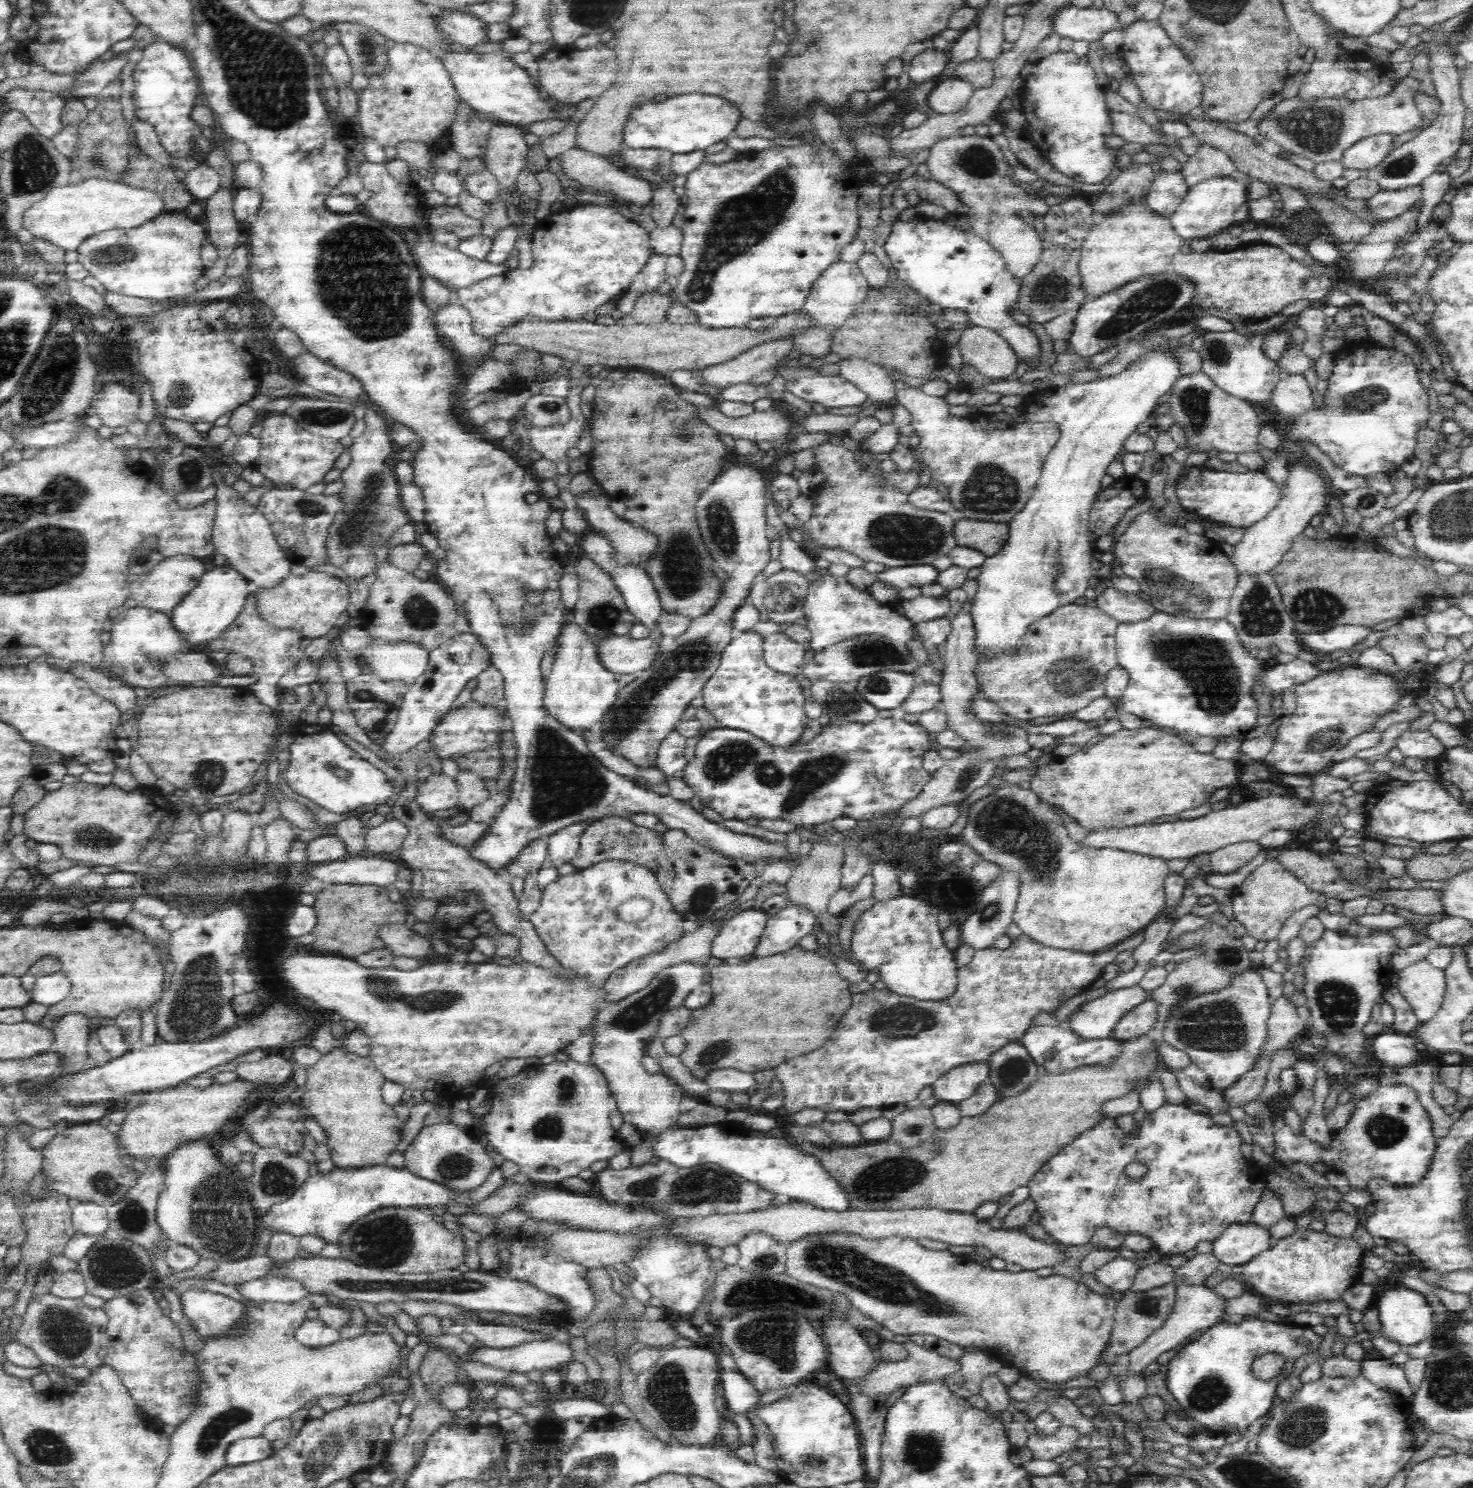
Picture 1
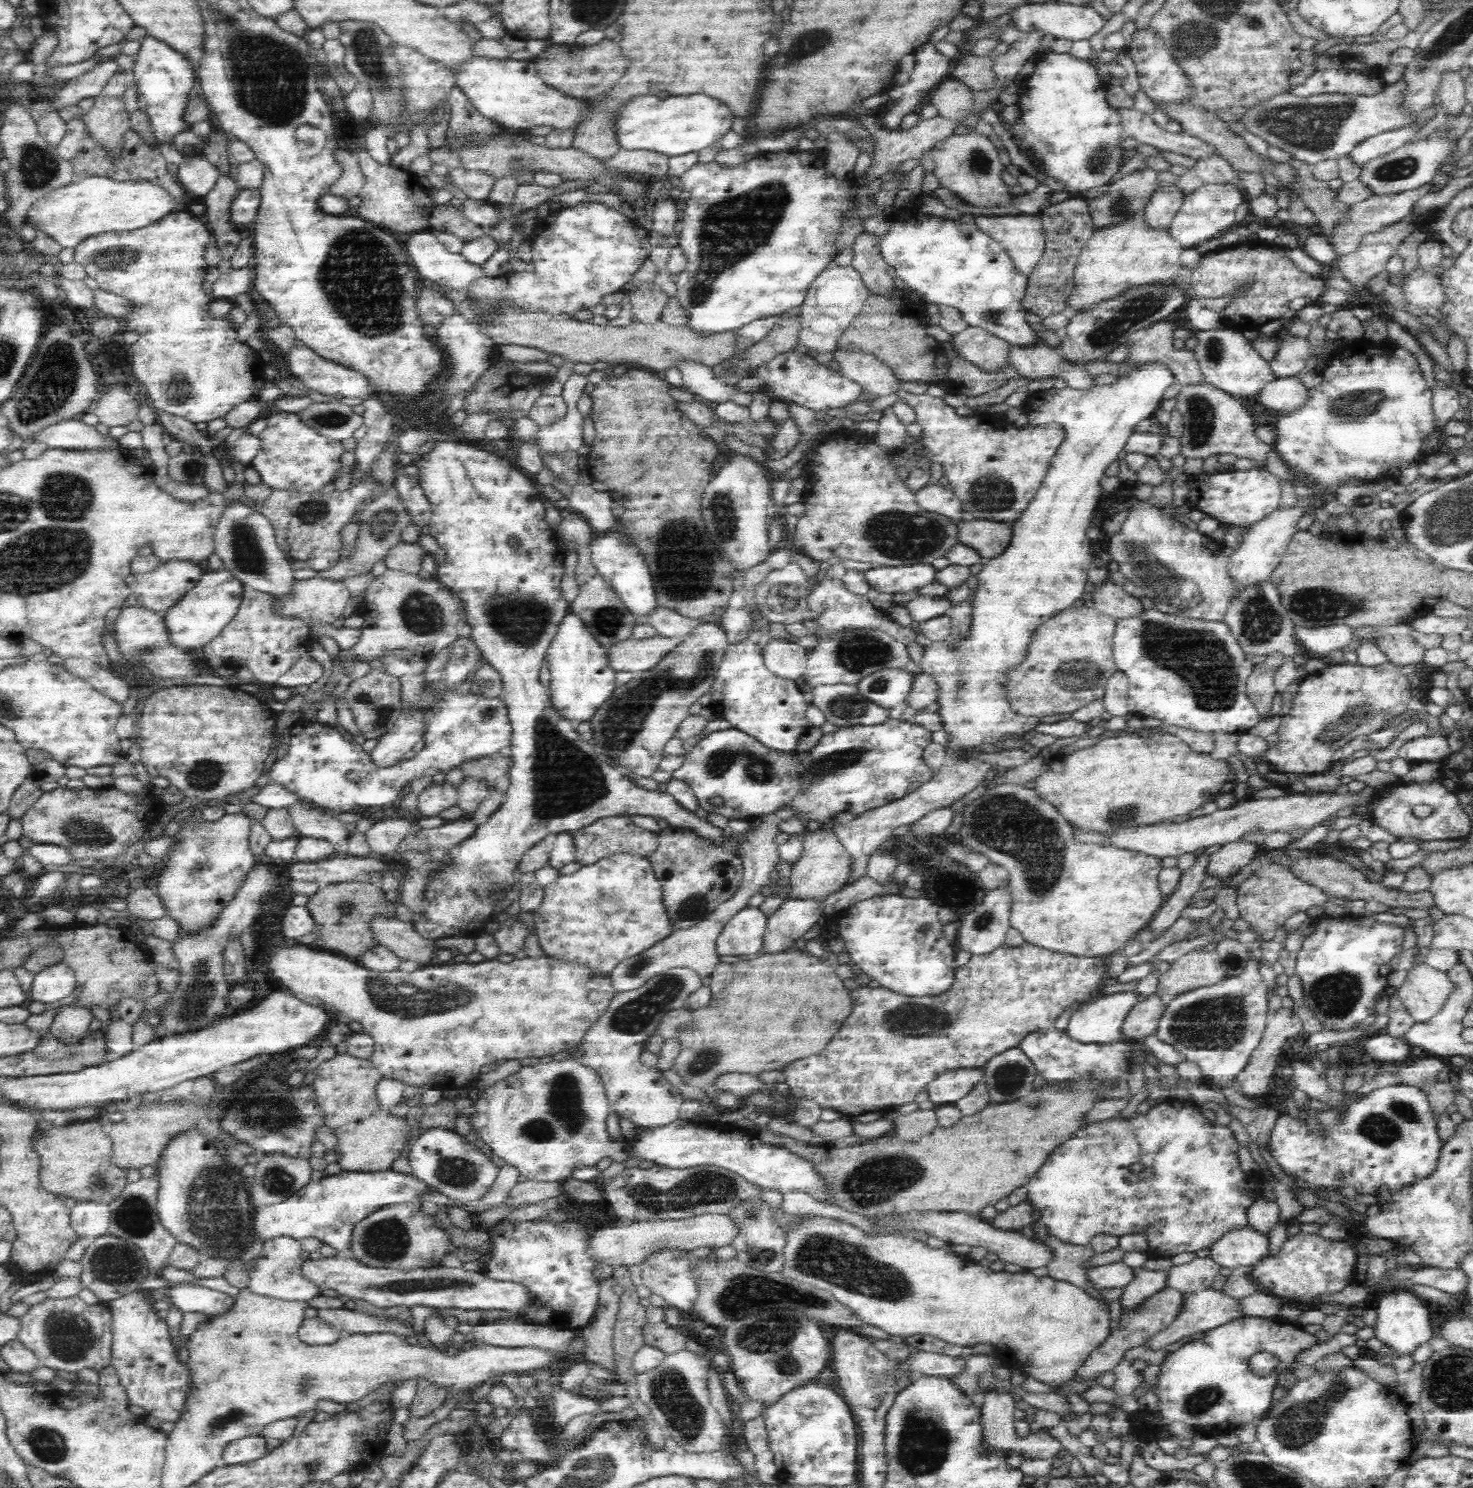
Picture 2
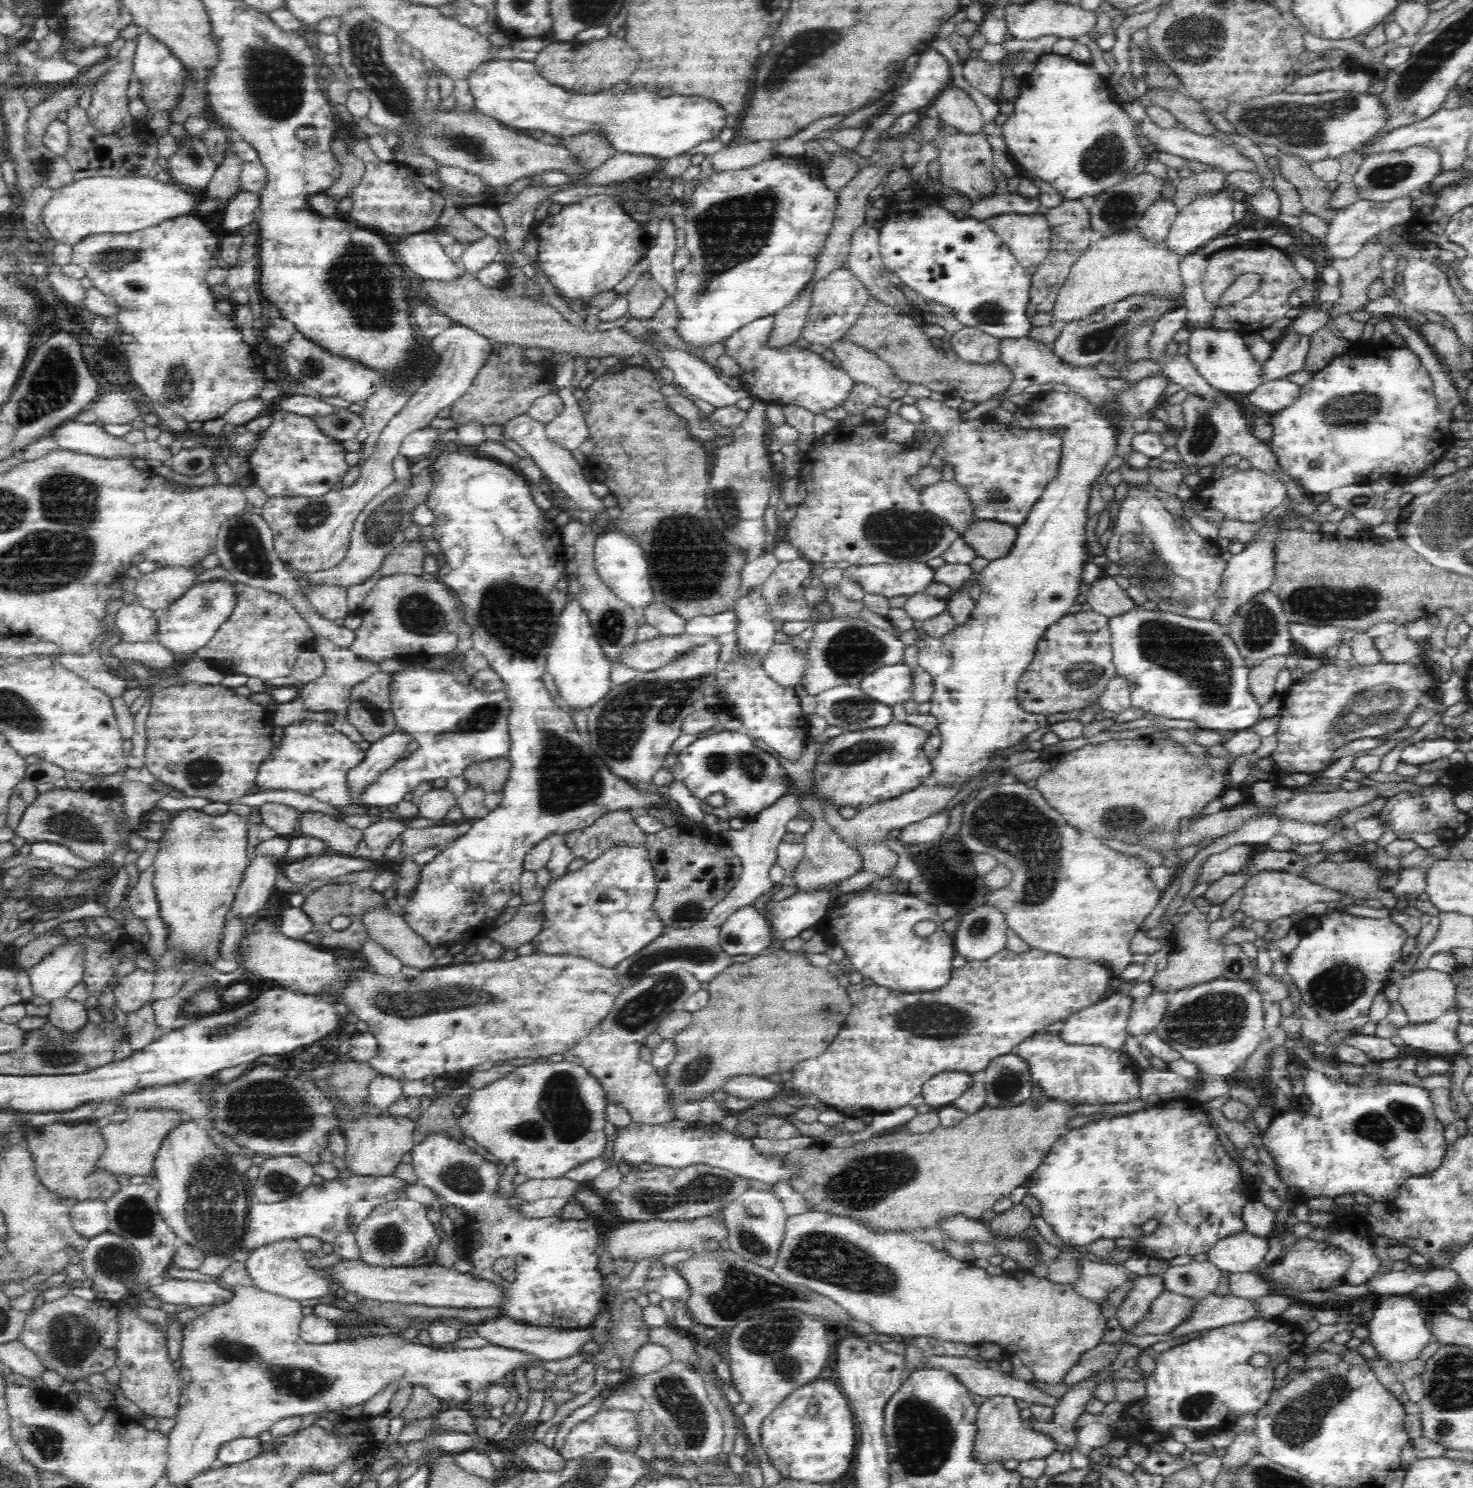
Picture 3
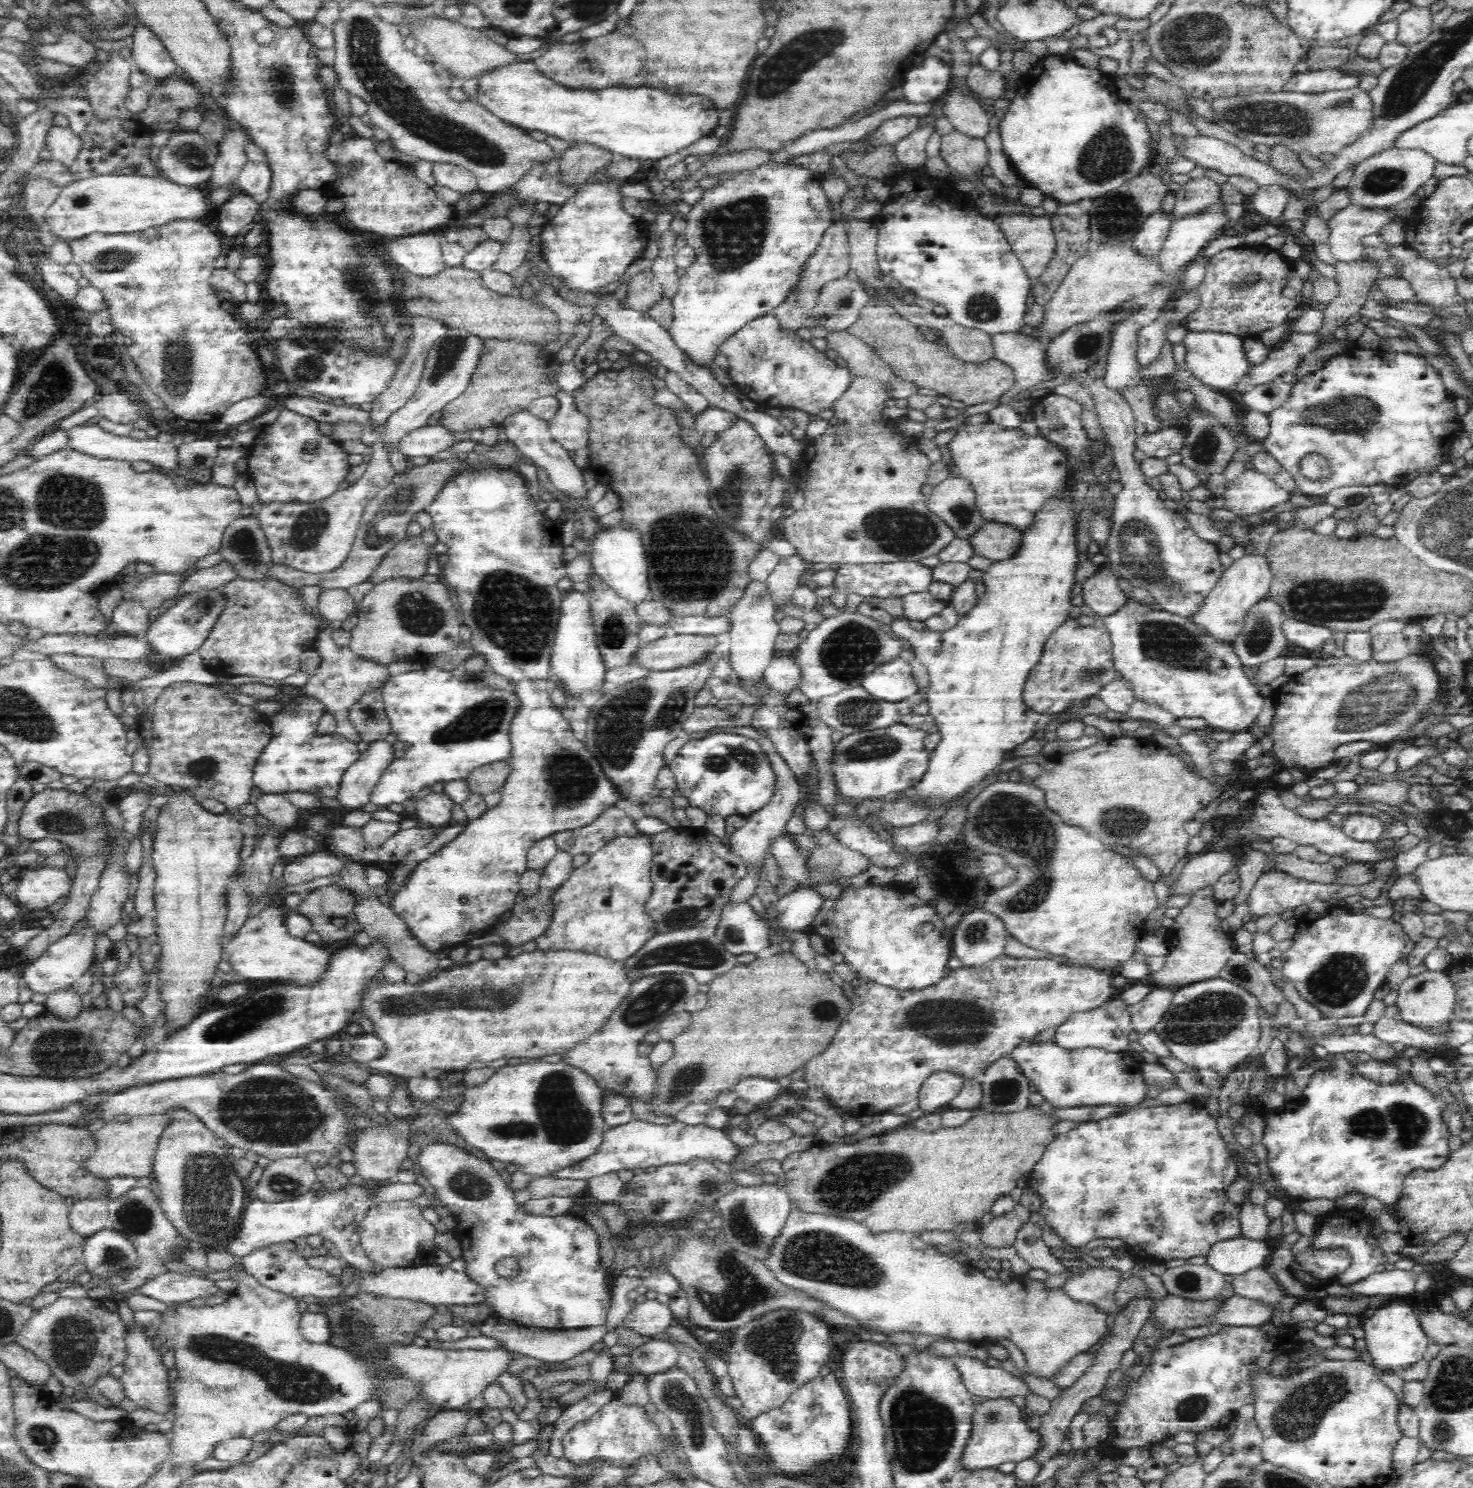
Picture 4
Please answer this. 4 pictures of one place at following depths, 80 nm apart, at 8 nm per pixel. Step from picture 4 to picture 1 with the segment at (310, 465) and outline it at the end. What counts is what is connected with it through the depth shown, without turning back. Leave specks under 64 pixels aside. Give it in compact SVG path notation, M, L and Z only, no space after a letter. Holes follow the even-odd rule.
M288 413L267 417L261 426L262 431L258 436L261 449L253 467L262 473L266 481L292 486L292 489L306 491L310 486L320 484L346 448L331 437L318 436L300 427Z

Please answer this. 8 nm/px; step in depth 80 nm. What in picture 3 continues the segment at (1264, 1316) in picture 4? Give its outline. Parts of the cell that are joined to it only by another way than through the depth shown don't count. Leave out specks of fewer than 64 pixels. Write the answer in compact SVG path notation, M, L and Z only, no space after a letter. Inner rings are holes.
M1212 1294L1197 1302L1199 1302L1197 1312L1190 1316L1190 1320L1176 1326L1169 1333L1172 1338L1186 1336L1195 1331L1205 1333L1224 1325L1262 1318L1254 1301L1237 1298L1230 1294L1224 1297Z

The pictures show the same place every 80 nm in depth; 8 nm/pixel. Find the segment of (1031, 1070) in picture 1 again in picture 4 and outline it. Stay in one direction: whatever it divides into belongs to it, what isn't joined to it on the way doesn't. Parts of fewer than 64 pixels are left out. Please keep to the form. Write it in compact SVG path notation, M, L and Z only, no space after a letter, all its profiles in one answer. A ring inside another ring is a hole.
M1011 1057L1000 1058L988 1066L981 1089L977 1111L983 1114L1022 1112L1030 1105L1028 1079Z

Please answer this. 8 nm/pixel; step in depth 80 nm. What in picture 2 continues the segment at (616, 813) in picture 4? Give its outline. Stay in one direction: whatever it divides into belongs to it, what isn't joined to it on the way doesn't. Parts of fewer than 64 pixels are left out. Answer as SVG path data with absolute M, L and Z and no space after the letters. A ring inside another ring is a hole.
M610 816L602 818L587 828L572 833L575 861L580 865L594 864L607 854L631 852L648 857L657 845L658 834L634 825L631 816Z

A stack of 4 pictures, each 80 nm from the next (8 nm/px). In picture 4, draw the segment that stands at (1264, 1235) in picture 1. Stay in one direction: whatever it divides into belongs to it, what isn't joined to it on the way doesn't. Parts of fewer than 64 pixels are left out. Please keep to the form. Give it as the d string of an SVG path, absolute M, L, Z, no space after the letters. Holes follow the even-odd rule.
M1238 1236L1214 1244L1206 1255L1206 1264L1225 1277L1233 1278L1257 1266L1267 1265L1269 1254L1264 1241Z

